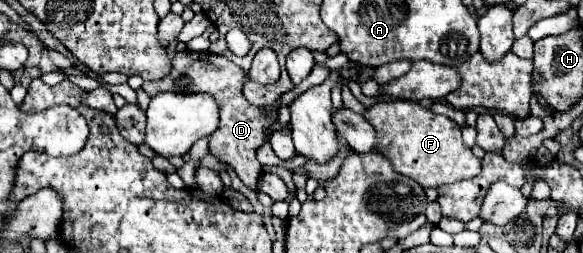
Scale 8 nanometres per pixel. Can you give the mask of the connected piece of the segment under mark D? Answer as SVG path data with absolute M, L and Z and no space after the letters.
M178 51L174 61L172 61L172 71L168 77L158 79L158 81L144 81L142 89L154 97L164 91L174 91L174 93L210 93L220 101L220 127L216 133L210 135L210 153L224 165L232 167L236 175L242 179L244 185L256 191L258 179L262 175L260 163L256 159L256 149L268 141L268 133L264 131L266 125L276 121L276 115L264 117L260 107L254 107L246 101L242 95L242 85L244 85L246 73L234 65L230 59L214 55L214 53L194 53L194 51Z

